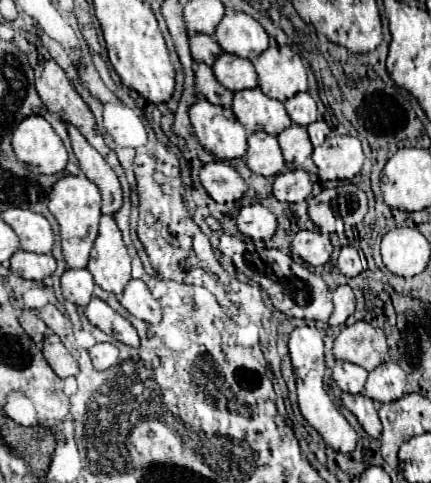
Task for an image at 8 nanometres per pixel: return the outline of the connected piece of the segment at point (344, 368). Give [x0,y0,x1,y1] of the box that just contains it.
[332,359,368,393]

